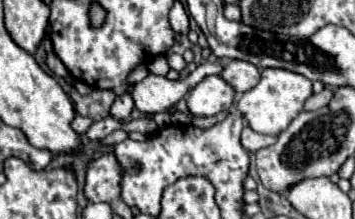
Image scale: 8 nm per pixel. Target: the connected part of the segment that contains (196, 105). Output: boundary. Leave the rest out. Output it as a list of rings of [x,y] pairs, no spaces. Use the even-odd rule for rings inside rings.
[[[219,75],[205,77],[189,91],[187,107],[195,117],[211,117],[227,111],[235,101],[235,89]]]

